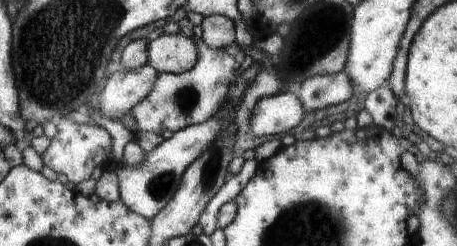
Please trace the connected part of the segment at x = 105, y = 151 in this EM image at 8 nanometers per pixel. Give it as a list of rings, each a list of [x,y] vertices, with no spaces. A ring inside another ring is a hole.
[[[70,120],[56,121],[57,133],[45,152],[41,155],[43,164],[55,170],[57,174],[64,174],[69,182],[77,184],[92,177],[95,168],[103,168],[111,152],[112,138],[101,126],[94,124],[78,124]]]

